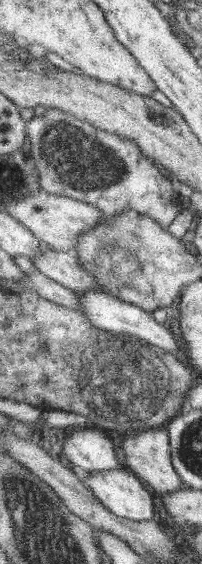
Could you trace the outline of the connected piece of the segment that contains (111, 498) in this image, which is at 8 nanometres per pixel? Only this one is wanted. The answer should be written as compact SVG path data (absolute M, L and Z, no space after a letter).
M124 468L96 471L85 474L82 481L102 501L113 514L133 521L150 521L154 518L154 498L152 490L146 490L145 483L131 470Z

